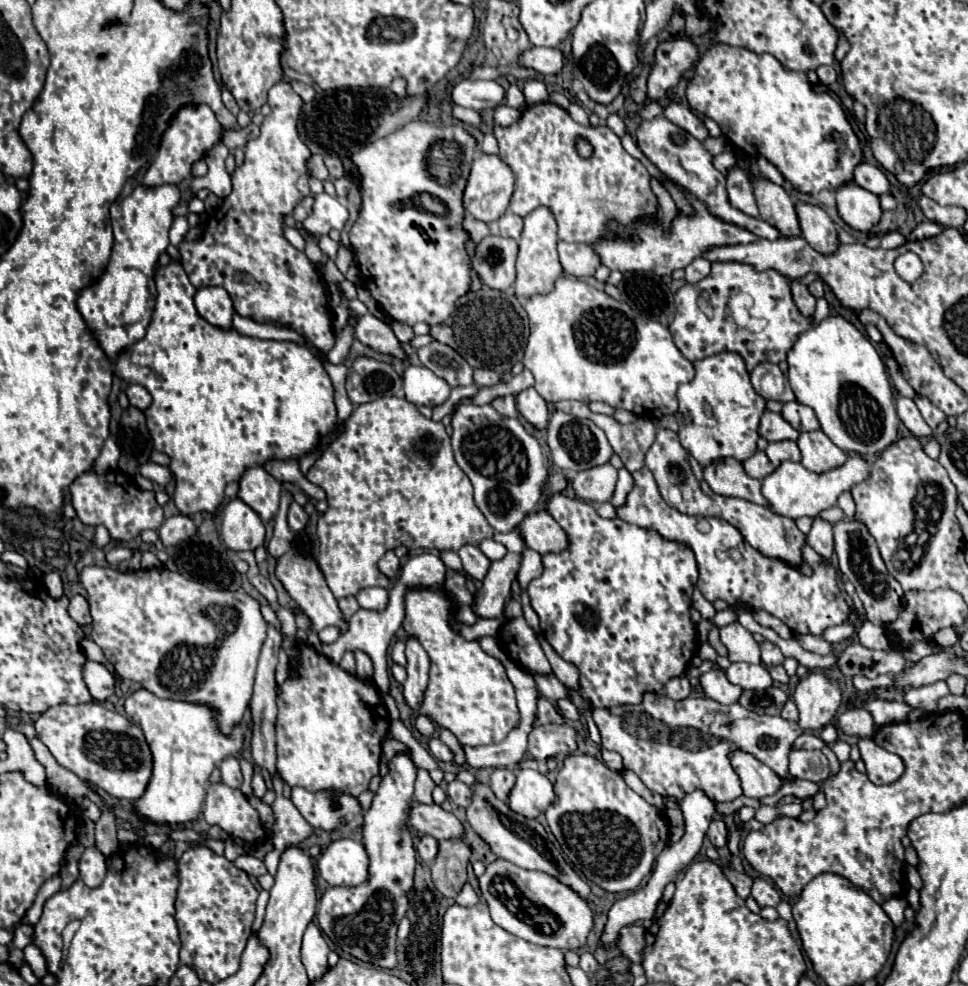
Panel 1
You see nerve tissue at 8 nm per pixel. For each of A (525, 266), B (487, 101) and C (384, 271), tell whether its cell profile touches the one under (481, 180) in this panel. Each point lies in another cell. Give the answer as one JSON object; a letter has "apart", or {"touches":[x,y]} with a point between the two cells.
{"A":"apart","B":"apart","C":{"touches":[465,184]}}

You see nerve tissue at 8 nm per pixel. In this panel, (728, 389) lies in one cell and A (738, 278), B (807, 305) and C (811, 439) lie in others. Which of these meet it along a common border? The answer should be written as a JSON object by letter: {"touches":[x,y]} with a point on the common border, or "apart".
{"A":{"touches":[727,351]},"B":"apart","C":"apart"}

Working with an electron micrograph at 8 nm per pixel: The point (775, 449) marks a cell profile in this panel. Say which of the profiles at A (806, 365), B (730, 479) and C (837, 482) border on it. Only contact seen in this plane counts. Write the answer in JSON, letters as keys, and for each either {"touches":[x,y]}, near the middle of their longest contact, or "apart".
{"A":"apart","B":"apart","C":{"touches":[787,460]}}

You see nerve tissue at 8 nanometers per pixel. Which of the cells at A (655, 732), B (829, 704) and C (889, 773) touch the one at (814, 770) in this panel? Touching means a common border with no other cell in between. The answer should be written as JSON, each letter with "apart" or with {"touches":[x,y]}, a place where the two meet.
{"A":{"touches":[788,762]},"B":"apart","C":"apart"}

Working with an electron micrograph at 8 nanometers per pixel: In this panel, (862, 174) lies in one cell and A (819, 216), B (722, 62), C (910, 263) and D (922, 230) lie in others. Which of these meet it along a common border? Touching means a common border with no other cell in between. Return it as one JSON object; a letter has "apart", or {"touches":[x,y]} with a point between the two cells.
{"A":"apart","B":{"touches":[854,169]},"C":"apart","D":"apart"}

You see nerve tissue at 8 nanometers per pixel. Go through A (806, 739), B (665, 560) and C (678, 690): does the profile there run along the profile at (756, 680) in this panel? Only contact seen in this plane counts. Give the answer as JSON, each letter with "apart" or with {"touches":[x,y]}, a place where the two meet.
{"A":"apart","B":"apart","C":"apart"}

